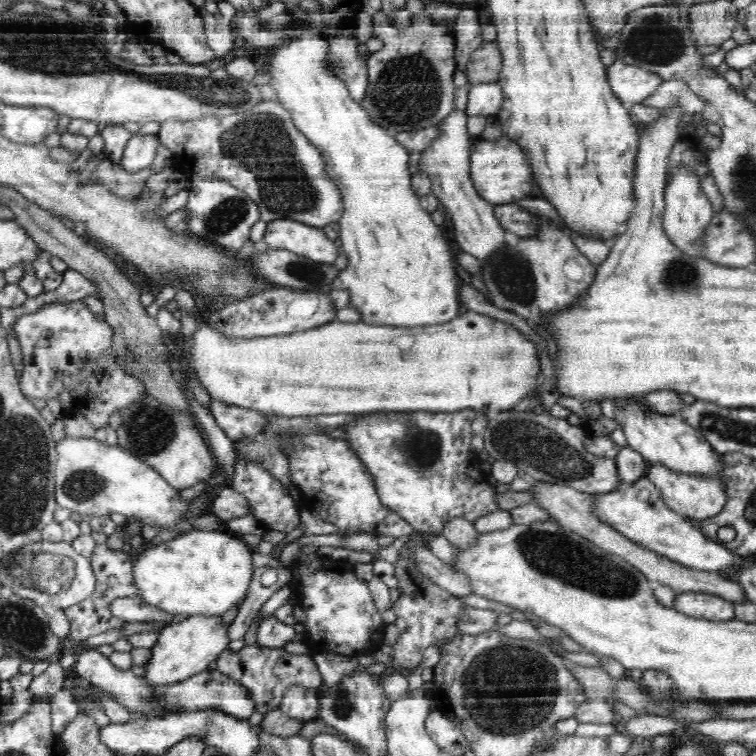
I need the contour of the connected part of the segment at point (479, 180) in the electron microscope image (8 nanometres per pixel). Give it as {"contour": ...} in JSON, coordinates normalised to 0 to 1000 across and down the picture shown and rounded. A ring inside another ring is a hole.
{"contour":[[[667,177],[653,187],[640,184],[627,193],[622,209],[622,233],[631,255],[653,272],[701,262],[706,251],[698,209],[694,209],[689,194],[668,183]]]}

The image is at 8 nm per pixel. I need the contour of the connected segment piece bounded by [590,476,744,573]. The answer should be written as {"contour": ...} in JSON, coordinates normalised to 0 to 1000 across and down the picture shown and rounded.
{"contour":[[[854,630],[833,639],[823,642],[819,646],[811,647],[807,651],[783,652],[782,655],[782,675],[791,688],[802,692],[806,697],[812,698],[820,708],[828,709],[836,718],[844,720],[847,724],[868,730],[872,735],[893,742],[909,751],[933,754],[934,757],[948,757],[970,751],[970,746],[976,742],[983,742],[983,738],[970,733],[958,722],[938,714],[929,702],[910,685],[905,685],[899,679],[884,672],[876,660],[868,642]]]}

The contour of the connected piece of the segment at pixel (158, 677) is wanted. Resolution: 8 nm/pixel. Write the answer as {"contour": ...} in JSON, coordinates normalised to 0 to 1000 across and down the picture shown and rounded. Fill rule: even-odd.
{"contour":[[[261,811],[259,815],[246,815],[242,821],[225,823],[220,831],[210,836],[206,854],[201,857],[201,870],[193,878],[189,897],[200,907],[222,907],[230,902],[241,902],[262,889],[271,888],[280,874],[288,874],[290,869],[300,860],[304,847],[300,843],[302,827],[292,824],[294,811]]]}

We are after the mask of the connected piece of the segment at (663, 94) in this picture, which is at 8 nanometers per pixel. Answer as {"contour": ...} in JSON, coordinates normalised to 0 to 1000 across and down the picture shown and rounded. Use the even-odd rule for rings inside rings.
{"contour":[[[878,107],[870,114],[862,128],[849,135],[851,143],[870,143],[872,146],[884,146],[889,140],[901,140],[910,152],[926,152],[934,143],[934,136],[921,128],[907,110],[902,107]]]}

